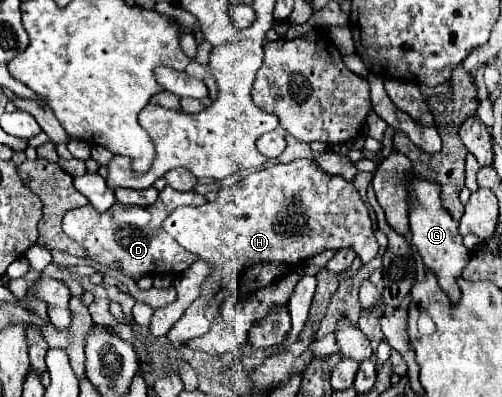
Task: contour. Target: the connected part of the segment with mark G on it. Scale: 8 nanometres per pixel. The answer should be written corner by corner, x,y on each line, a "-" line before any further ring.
417,176
409,182
409,196
411,196
411,244
417,248
417,252
423,258
423,264
437,276
439,286
449,296
451,304
457,304
461,300
461,288
457,284
457,278
461,276
465,264
469,262
469,250
463,246
463,236
457,232
459,222
455,222
445,208
441,208
439,188
437,184
429,184
429,180
417,180

